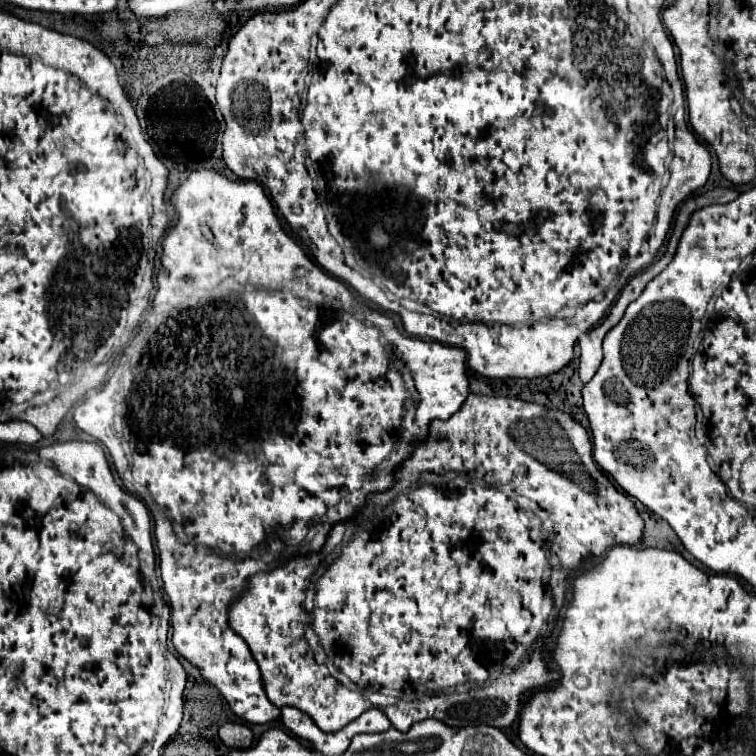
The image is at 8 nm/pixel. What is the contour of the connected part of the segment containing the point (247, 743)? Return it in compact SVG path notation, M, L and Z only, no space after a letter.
M228 722L220 726L220 740L230 748L250 748L252 746L252 730L246 724Z

